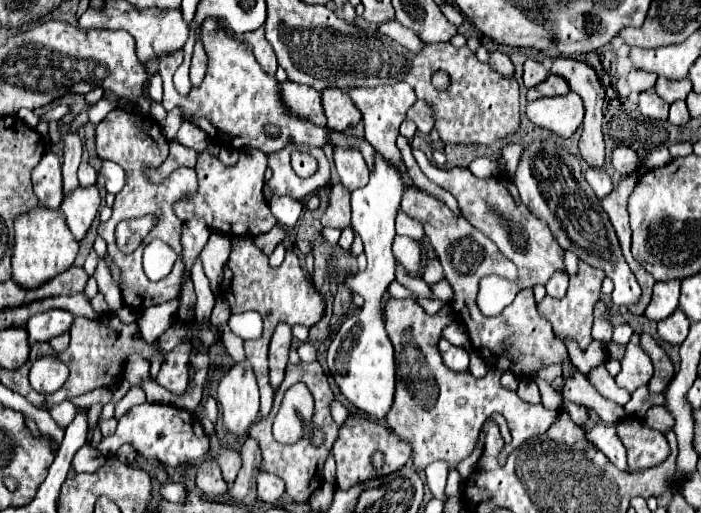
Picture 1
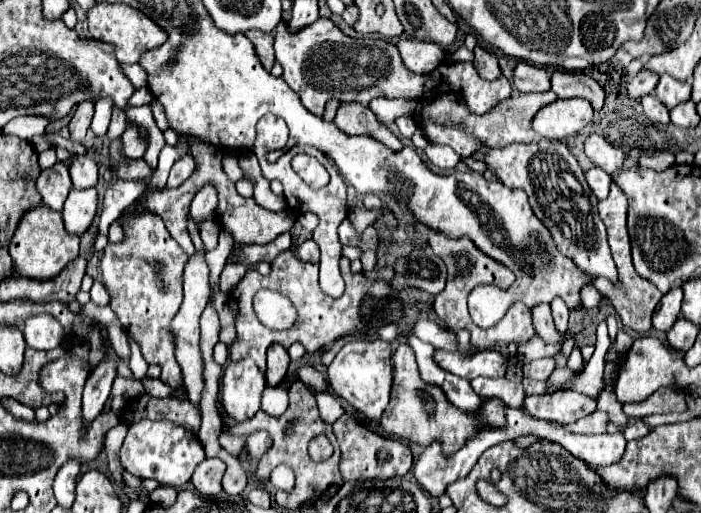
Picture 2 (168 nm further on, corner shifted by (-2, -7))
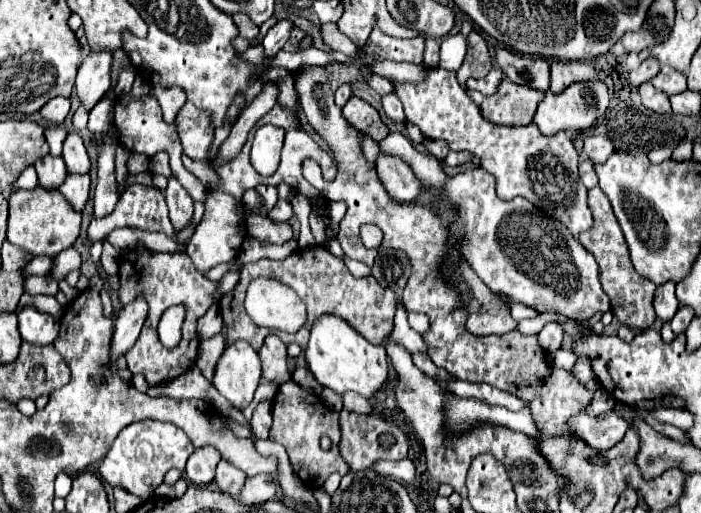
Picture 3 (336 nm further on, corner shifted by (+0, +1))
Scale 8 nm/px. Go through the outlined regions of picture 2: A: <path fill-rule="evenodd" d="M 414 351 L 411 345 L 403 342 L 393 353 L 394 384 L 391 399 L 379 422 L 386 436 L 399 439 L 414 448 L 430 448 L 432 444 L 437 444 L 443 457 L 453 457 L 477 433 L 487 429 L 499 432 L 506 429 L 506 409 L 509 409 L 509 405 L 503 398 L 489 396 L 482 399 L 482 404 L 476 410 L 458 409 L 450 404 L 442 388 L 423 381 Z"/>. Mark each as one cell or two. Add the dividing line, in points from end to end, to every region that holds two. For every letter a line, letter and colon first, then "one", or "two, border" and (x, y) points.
A: one

